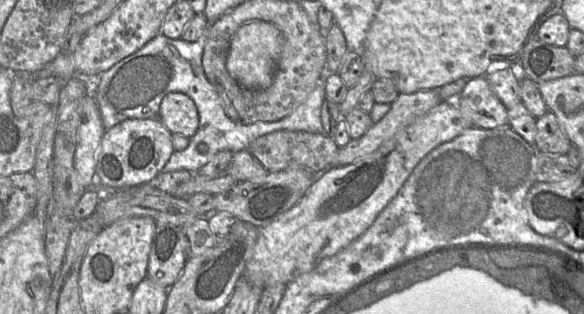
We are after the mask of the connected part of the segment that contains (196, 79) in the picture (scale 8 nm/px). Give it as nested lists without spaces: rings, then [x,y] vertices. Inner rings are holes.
[[[207,32],[197,41],[188,42],[181,38],[172,39],[161,33],[148,41],[141,49],[114,64],[102,73],[98,80],[95,98],[102,123],[106,130],[127,119],[151,119],[159,117],[163,98],[170,92],[182,92],[195,103],[199,113],[199,127],[186,149],[174,151],[161,170],[171,172],[187,170],[198,173],[219,151],[232,153],[246,150],[258,137],[278,131],[305,131],[324,134],[321,108],[325,99],[323,78],[319,78],[307,99],[288,116],[273,122],[258,121],[241,124],[231,120],[224,112],[222,101],[205,76],[202,57],[207,43]]]

